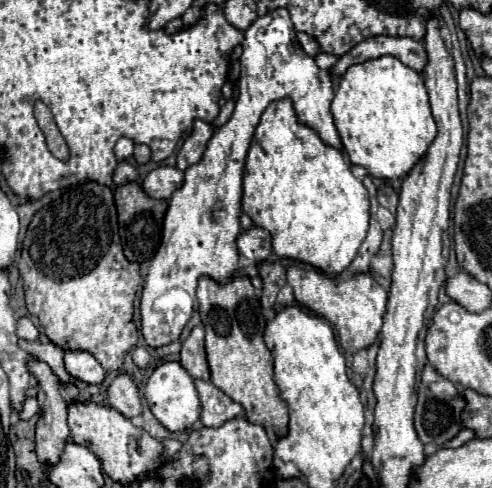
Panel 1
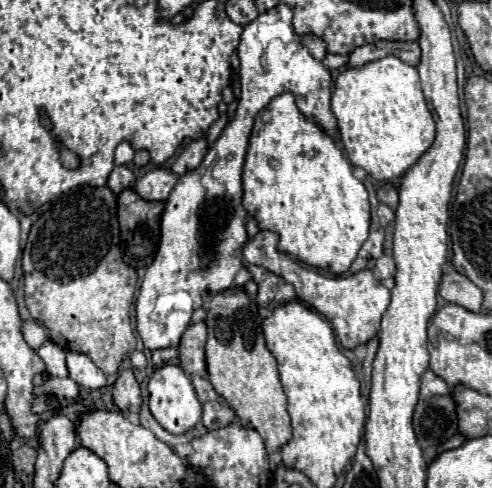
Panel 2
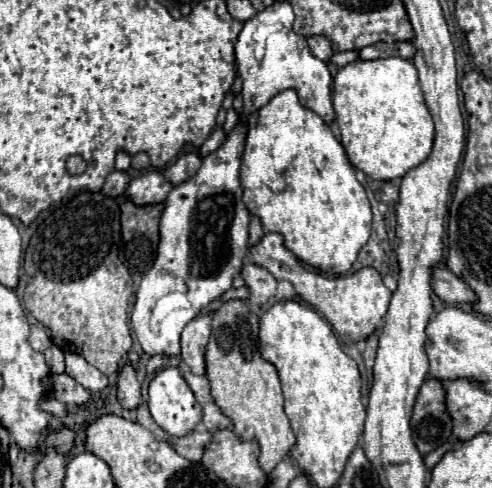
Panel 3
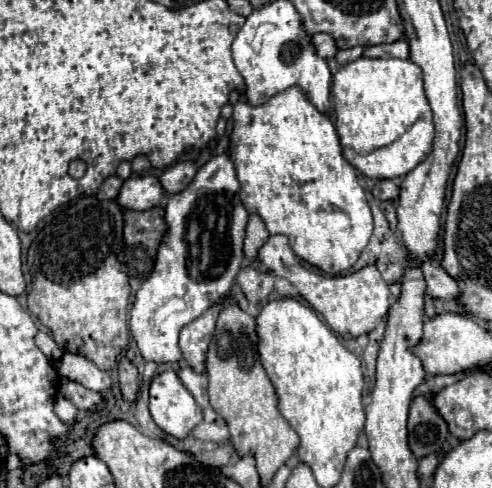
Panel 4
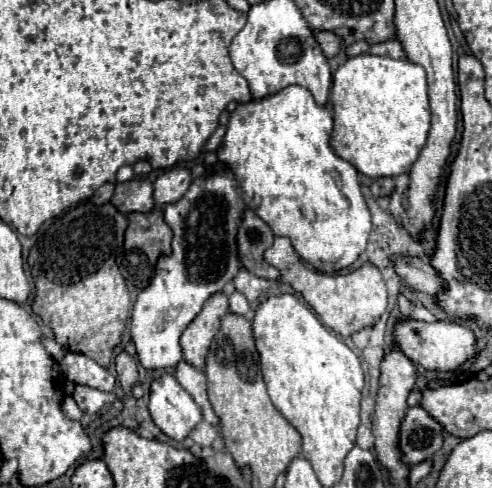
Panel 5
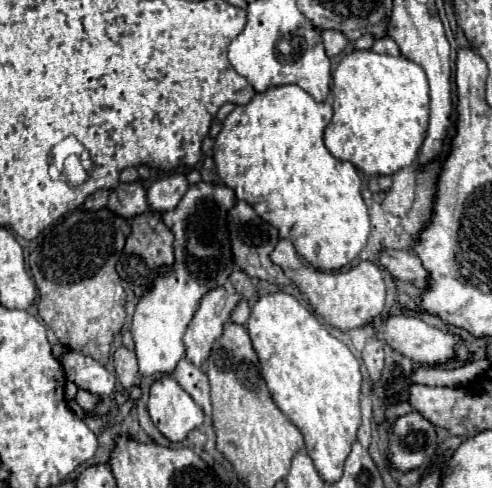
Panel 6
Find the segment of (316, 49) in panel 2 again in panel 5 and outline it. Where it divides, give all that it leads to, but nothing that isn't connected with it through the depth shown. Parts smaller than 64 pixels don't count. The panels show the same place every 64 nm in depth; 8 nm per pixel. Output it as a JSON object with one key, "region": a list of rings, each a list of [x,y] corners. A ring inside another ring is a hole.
{"region":[[[316,32],[314,36],[316,36],[316,40],[318,40],[318,44],[320,44],[326,58],[332,58],[342,50],[340,38],[334,32]]]}

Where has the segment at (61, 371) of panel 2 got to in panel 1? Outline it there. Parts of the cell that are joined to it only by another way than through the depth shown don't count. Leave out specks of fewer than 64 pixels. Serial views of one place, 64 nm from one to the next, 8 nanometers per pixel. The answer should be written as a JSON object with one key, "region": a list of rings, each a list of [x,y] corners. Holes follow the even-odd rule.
{"region":[[[18,340],[18,344],[20,344],[20,348],[26,350],[28,354],[34,354],[34,356],[38,356],[40,360],[44,360],[44,362],[54,370],[54,374],[56,374],[62,382],[66,382],[66,380],[70,378],[70,374],[68,374],[66,368],[64,368],[64,360],[62,360],[64,350],[58,348],[56,344],[52,344],[52,342],[40,344],[40,342],[28,342],[28,340]]]}

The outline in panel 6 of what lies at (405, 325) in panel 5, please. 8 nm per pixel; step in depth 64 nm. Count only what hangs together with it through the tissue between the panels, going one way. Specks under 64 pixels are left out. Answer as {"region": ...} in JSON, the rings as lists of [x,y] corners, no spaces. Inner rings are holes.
{"region":[[[404,314],[384,318],[380,328],[378,328],[378,336],[384,342],[388,342],[396,352],[400,352],[402,356],[406,356],[412,362],[422,364],[422,366],[440,366],[440,364],[446,364],[446,362],[454,360],[454,348],[458,344],[466,342],[456,332],[444,332],[436,326],[430,326],[430,324],[426,324],[418,318],[410,318],[410,316],[404,316]]]}

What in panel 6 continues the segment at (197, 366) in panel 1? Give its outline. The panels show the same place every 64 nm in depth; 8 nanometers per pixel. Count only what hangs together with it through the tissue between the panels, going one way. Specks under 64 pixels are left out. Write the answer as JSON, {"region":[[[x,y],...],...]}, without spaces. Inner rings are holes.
{"region":[[[214,288],[202,298],[200,308],[184,334],[186,358],[194,366],[200,368],[206,362],[214,340],[220,336],[224,322],[230,320],[230,314],[240,298],[242,296],[238,292],[226,292],[224,288]]]}

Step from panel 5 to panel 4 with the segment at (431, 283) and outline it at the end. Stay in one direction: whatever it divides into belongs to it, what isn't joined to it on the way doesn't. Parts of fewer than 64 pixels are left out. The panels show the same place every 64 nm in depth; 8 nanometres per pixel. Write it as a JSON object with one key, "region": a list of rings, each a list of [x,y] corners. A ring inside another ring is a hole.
{"region":[[[428,260],[422,264],[422,272],[428,284],[428,294],[440,300],[456,300],[458,298],[458,282],[440,266],[438,260]]]}

